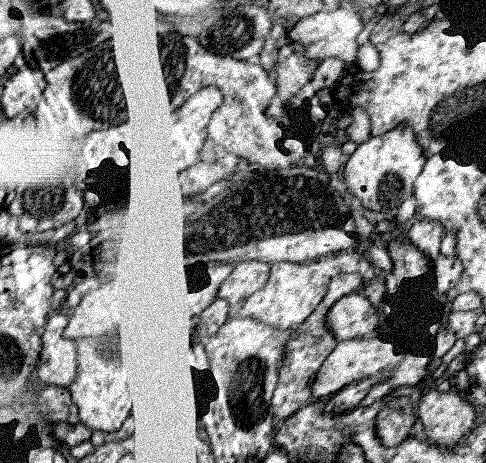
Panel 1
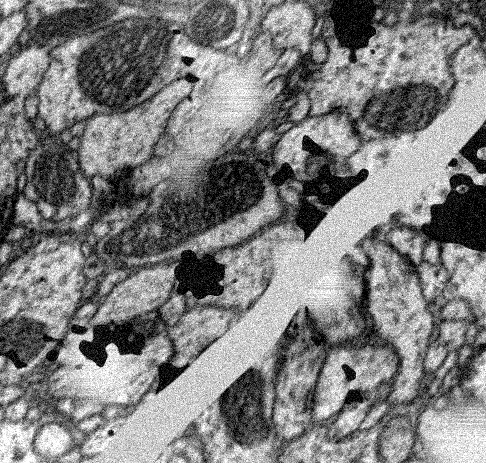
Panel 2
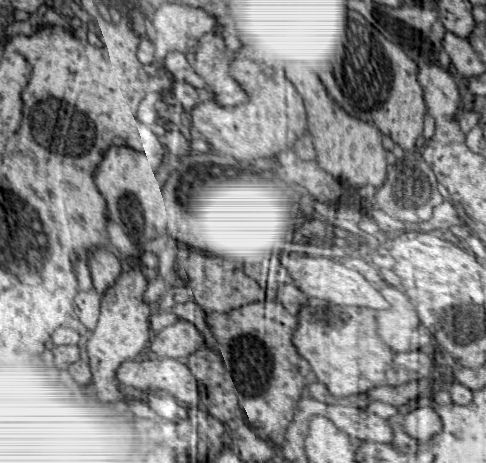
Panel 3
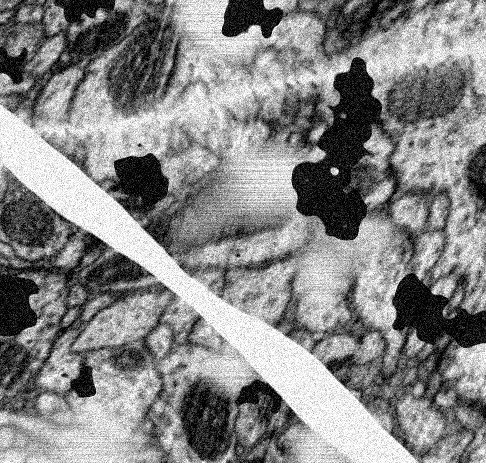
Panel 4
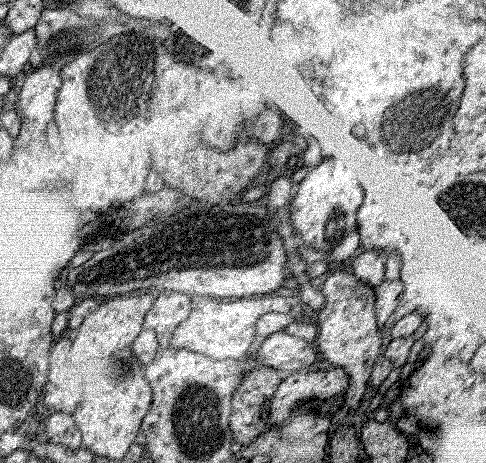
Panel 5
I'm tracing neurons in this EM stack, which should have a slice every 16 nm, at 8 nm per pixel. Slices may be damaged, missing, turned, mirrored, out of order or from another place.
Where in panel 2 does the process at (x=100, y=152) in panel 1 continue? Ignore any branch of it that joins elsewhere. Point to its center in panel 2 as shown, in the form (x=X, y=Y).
(x=110, y=146)

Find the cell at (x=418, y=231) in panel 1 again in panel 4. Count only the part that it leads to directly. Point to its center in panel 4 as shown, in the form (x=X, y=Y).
(x=408, y=211)

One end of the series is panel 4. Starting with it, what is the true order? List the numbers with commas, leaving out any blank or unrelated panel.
4, 5, 3, 2, 1

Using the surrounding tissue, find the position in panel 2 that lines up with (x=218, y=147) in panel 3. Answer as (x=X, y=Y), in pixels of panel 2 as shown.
(x=230, y=147)

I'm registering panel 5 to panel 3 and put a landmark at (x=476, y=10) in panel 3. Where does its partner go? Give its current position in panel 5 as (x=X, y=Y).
(x=4, y=6)

